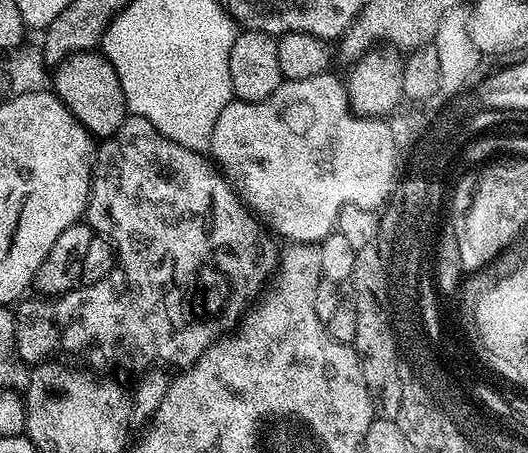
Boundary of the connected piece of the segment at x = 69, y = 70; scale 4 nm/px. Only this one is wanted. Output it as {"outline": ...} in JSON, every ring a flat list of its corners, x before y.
{"outline":[[99,52,75,53,55,68,56,86,54,92,62,104,74,115,74,119,92,134,93,138,112,137,129,116,124,103,122,83,107,57]]}

